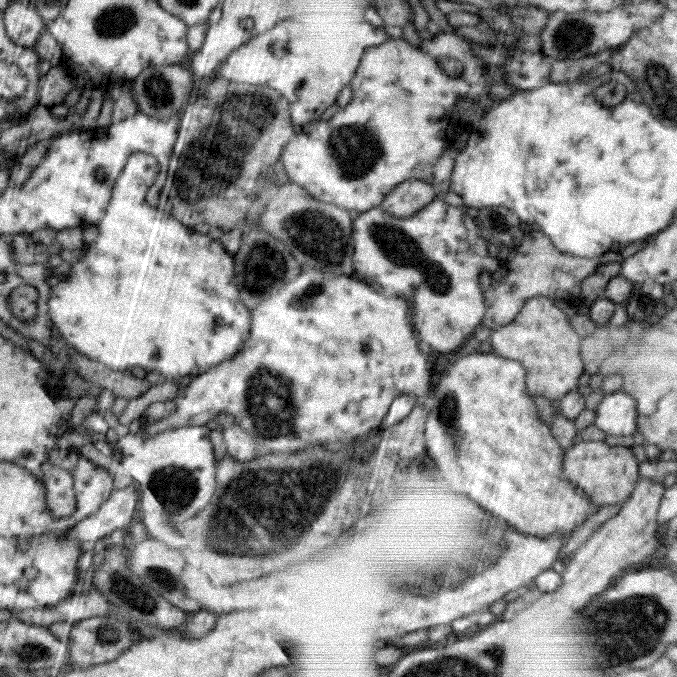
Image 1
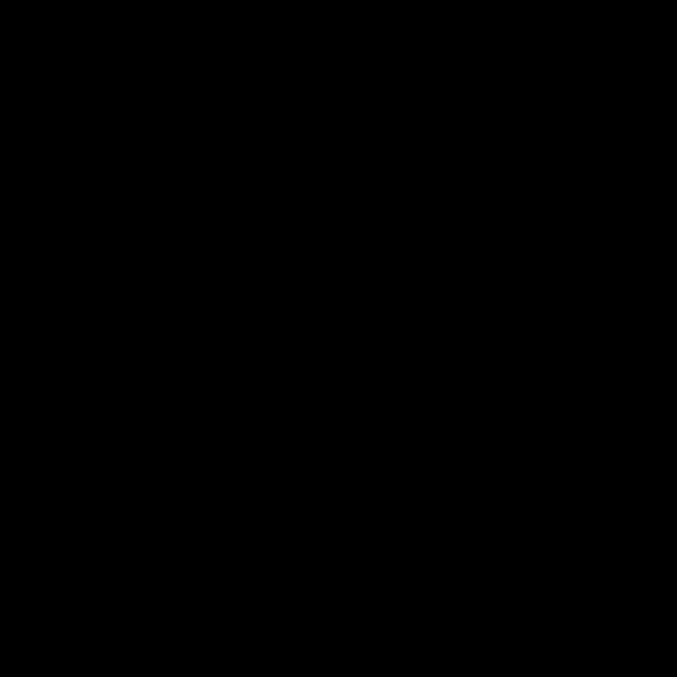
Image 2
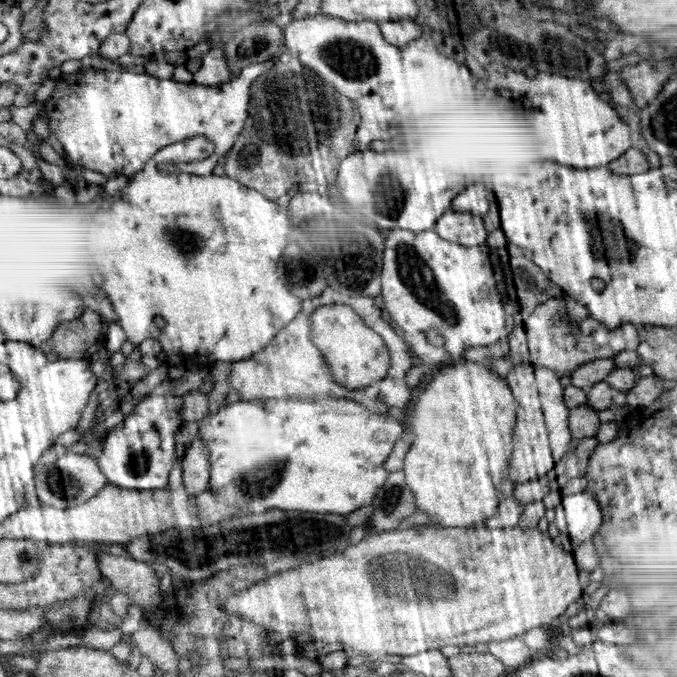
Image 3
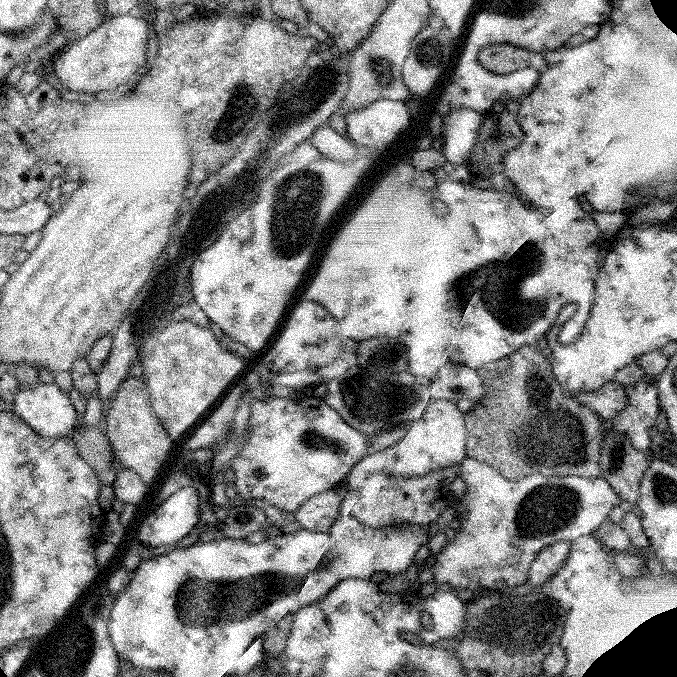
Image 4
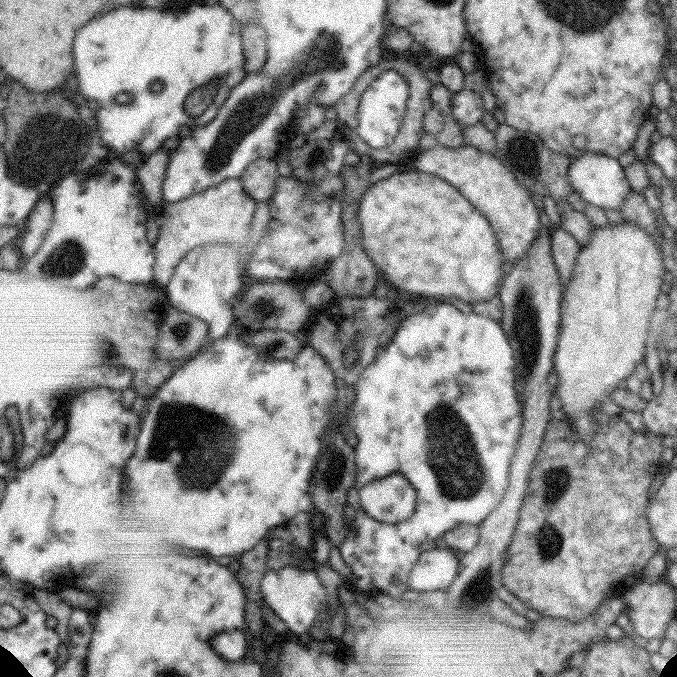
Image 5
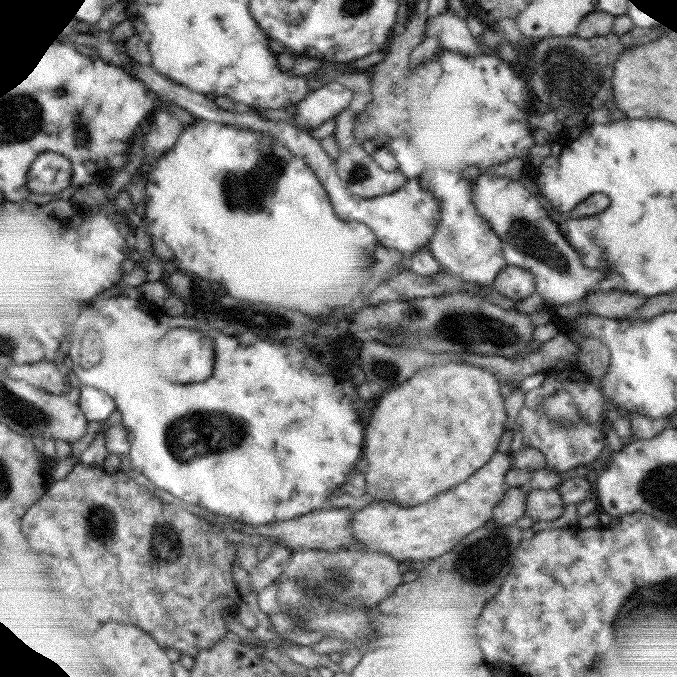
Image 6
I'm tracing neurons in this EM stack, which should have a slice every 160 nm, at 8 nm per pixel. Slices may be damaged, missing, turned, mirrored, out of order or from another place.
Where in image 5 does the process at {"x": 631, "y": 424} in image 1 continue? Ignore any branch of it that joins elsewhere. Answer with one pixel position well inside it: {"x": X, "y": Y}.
{"x": 600, "y": 180}

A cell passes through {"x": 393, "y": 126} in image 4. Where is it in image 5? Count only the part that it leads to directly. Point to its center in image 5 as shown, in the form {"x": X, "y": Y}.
{"x": 436, "y": 569}

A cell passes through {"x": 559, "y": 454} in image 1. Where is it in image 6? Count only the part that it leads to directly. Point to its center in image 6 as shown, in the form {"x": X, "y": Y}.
{"x": 439, "y": 428}

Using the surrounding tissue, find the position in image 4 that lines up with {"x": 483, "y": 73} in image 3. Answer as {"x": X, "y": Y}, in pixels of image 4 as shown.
{"x": 447, "y": 605}

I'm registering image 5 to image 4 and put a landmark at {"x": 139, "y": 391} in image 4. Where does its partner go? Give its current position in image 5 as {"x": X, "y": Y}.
{"x": 509, "y": 223}

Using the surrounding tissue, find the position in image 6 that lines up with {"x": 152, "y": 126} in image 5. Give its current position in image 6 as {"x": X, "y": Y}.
{"x": 577, "y": 187}

